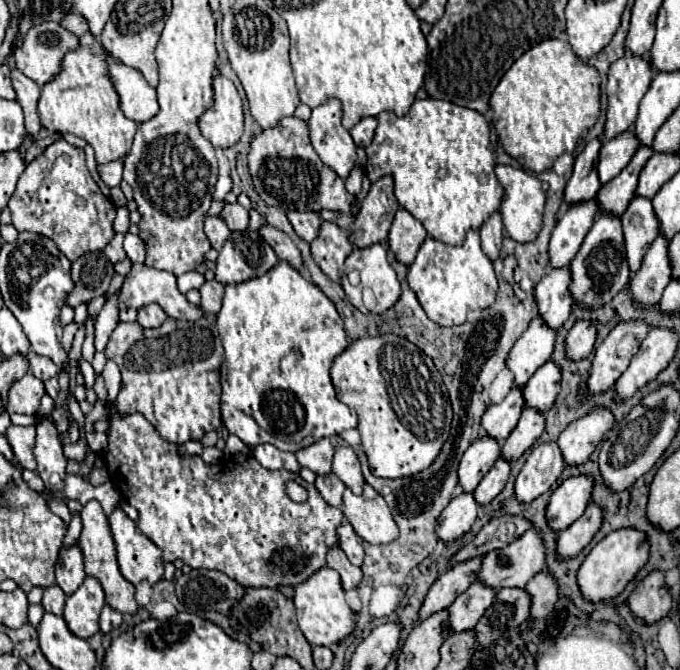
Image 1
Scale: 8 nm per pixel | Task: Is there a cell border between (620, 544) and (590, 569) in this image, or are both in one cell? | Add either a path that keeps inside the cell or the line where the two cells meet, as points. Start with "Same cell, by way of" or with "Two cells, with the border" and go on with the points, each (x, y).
Same cell, by way of (608, 562)

